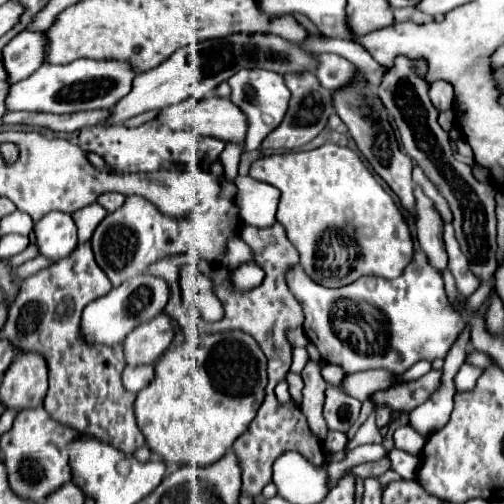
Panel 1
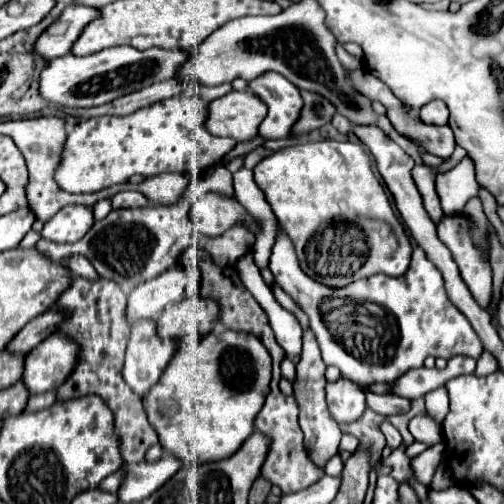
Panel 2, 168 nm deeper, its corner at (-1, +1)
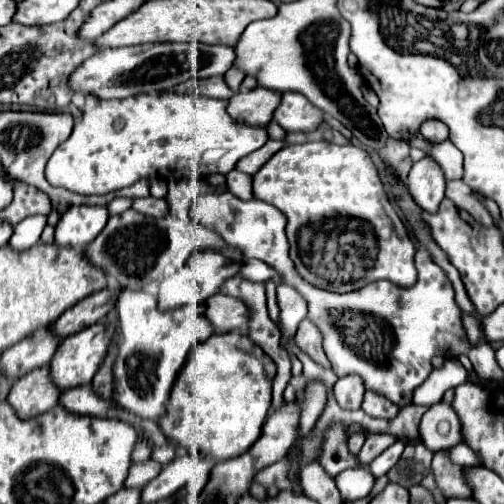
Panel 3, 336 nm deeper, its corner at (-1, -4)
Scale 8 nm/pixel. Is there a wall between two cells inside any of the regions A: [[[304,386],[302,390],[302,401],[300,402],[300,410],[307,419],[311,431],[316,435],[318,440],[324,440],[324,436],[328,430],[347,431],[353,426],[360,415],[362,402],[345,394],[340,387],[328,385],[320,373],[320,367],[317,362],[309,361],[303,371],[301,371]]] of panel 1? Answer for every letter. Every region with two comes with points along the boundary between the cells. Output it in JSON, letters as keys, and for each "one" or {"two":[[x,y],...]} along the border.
{"A":{"two":[[328,385],[324,390],[321,411],[328,429]]}}

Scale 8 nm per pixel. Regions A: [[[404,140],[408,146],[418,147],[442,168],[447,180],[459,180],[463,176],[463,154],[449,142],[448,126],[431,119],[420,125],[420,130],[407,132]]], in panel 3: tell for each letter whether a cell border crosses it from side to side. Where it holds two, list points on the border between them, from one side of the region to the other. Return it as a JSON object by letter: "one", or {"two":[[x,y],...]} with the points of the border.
{"A":{"two":[[420,130],[428,140],[434,142],[440,142],[448,138]]}}

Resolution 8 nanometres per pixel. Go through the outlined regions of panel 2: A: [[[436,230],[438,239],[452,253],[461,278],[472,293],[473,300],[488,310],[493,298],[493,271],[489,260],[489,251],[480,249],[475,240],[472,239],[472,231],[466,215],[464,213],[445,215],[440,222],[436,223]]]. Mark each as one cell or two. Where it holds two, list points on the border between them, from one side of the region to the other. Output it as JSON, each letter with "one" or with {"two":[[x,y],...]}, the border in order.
{"A":"one"}

